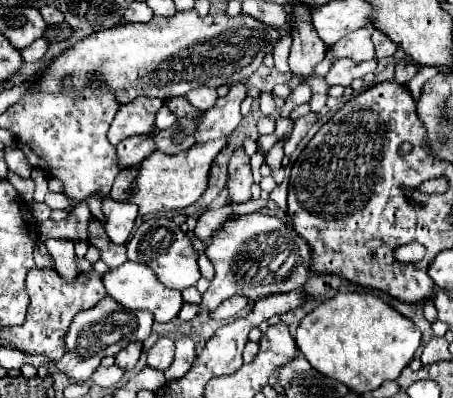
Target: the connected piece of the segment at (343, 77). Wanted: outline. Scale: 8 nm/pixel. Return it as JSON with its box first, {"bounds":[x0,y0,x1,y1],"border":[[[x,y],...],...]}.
{"bounds":[326,59,377,87],"border":[[[340,59],[332,65],[330,73],[326,75],[326,83],[328,85],[342,85],[342,87],[350,87],[350,83],[355,79],[374,73],[377,68],[377,60],[364,61],[362,63],[354,63],[350,59]]]}

